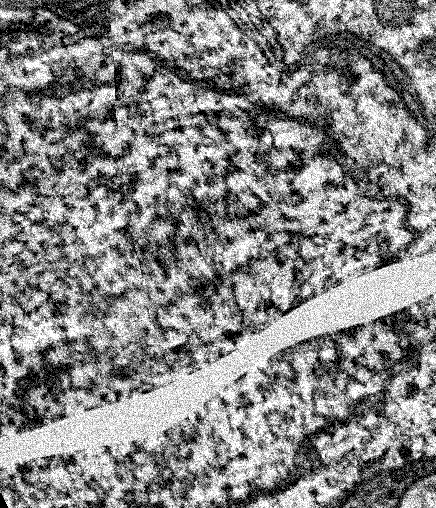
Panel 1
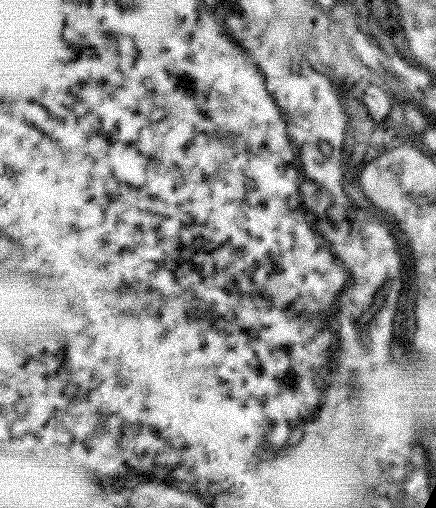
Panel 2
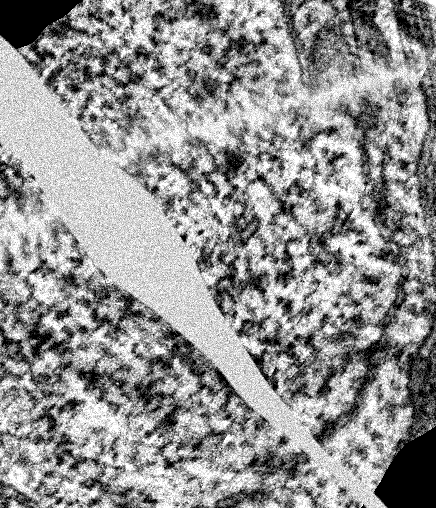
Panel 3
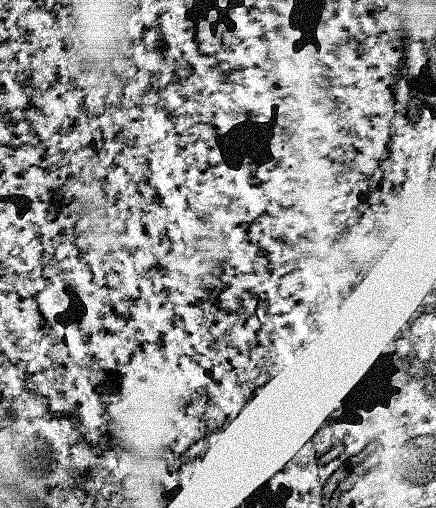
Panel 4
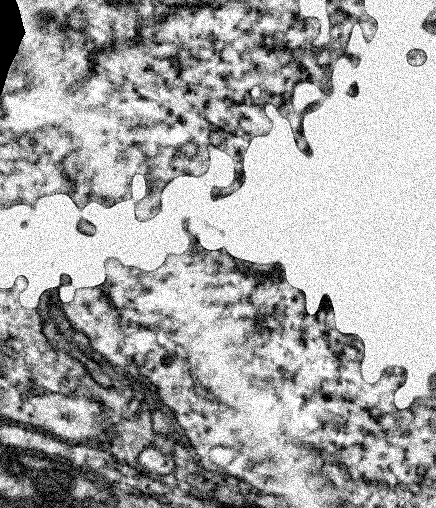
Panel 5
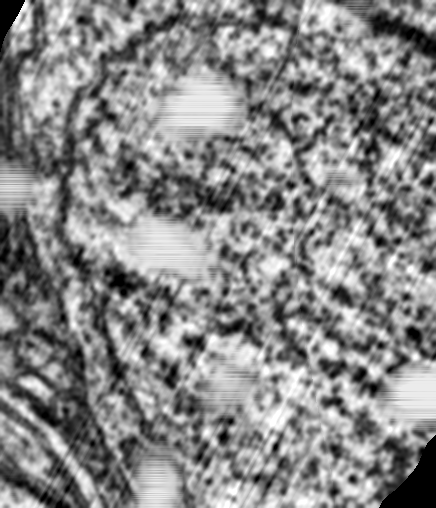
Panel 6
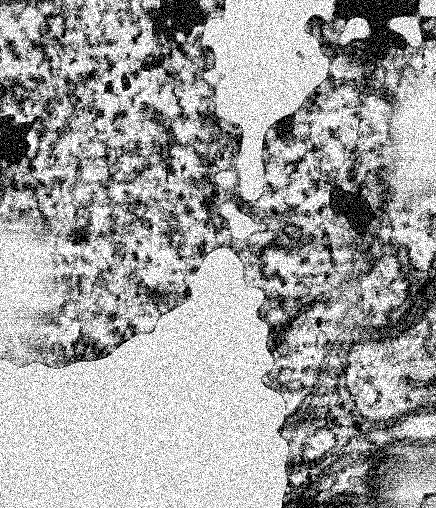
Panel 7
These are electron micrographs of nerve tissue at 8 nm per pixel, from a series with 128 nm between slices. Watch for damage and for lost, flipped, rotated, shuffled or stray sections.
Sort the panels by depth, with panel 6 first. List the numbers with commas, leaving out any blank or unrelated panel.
6, 3, 5, 4, 2, 7, 1

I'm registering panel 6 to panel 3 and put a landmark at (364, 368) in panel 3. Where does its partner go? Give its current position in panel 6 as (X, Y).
(76, 157)

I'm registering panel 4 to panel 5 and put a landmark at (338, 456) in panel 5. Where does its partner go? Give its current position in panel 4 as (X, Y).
(396, 70)

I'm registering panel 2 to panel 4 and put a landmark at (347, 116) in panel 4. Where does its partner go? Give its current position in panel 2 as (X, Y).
(215, 79)

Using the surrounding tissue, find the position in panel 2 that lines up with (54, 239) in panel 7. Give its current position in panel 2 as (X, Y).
(46, 165)

